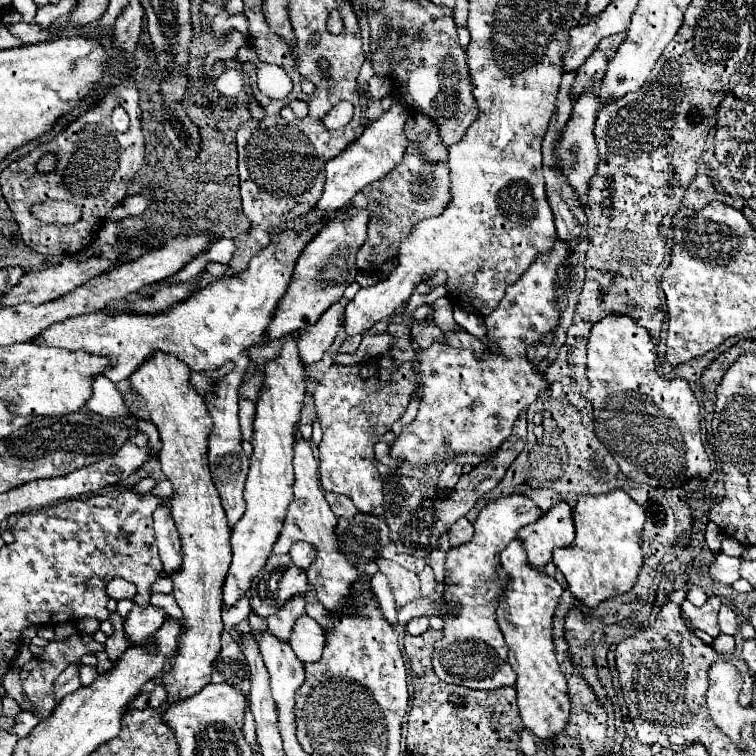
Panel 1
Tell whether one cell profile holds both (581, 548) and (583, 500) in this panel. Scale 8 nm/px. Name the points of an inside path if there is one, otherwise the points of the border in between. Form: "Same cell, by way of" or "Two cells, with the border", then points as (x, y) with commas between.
Same cell, by way of (585, 524)

